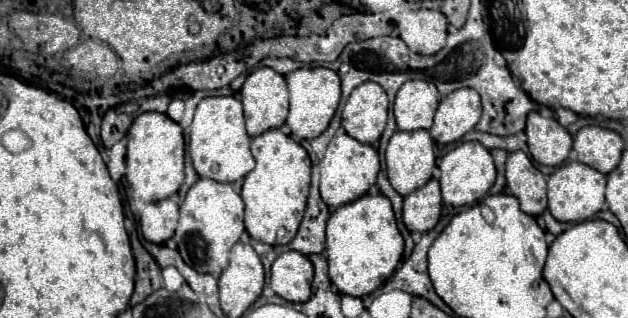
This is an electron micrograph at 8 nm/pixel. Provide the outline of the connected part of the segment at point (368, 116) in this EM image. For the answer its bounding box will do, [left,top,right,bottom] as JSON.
[342,83,388,143]

